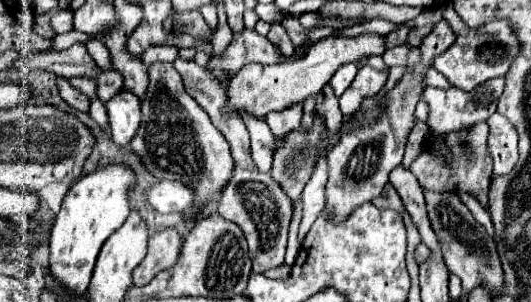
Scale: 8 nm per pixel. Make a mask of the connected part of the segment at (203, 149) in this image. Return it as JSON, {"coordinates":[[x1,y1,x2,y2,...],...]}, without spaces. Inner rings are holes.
{"coordinates":[[155,63,149,67,149,89,147,99,141,103,143,119,137,135,133,137,131,149,147,171,157,179,181,181,193,189,193,205,183,213,183,219,201,219,207,209,219,201,221,191,233,175,233,157,229,143,221,131,211,123,209,115,189,97,183,89,181,75,171,63]]}

